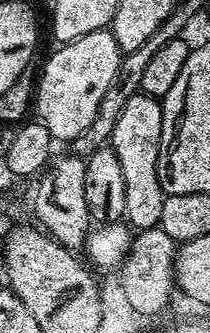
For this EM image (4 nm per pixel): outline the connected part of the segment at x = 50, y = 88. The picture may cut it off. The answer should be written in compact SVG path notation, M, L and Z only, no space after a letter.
M110 30L85 34L85 38L77 38L56 49L56 52L44 62L43 73L38 73L37 87L33 97L33 112L34 115L39 115L36 116L38 123L44 124L49 130L52 141L70 142L77 138L77 134L81 134L89 127L89 122L93 122L93 118L97 118L101 98L105 98L105 90L109 90L113 78L117 78L124 53L119 51L117 38L113 38Z

